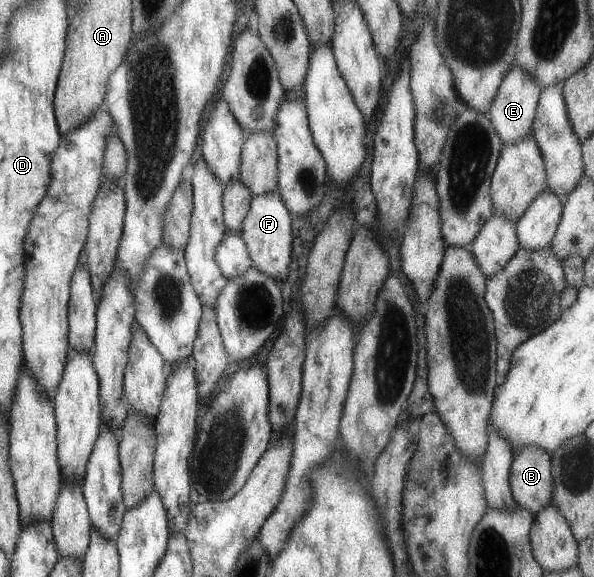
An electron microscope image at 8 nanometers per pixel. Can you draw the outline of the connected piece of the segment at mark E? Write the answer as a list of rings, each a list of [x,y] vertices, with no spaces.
[[[519,66],[511,67],[505,73],[505,79],[499,86],[489,110],[493,129],[501,137],[502,145],[513,145],[533,133],[533,122],[541,92],[541,85],[537,85],[537,81],[533,81],[533,77],[529,73],[525,73],[525,69],[521,69]]]

